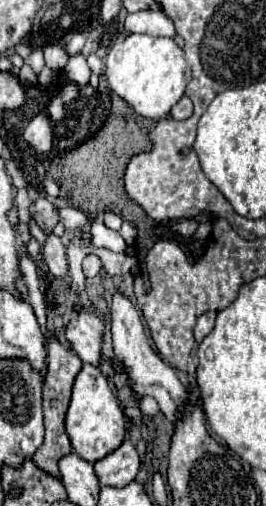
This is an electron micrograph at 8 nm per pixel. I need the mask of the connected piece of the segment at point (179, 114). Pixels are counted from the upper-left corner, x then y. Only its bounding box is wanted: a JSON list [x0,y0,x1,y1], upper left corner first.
[171,96,193,120]

